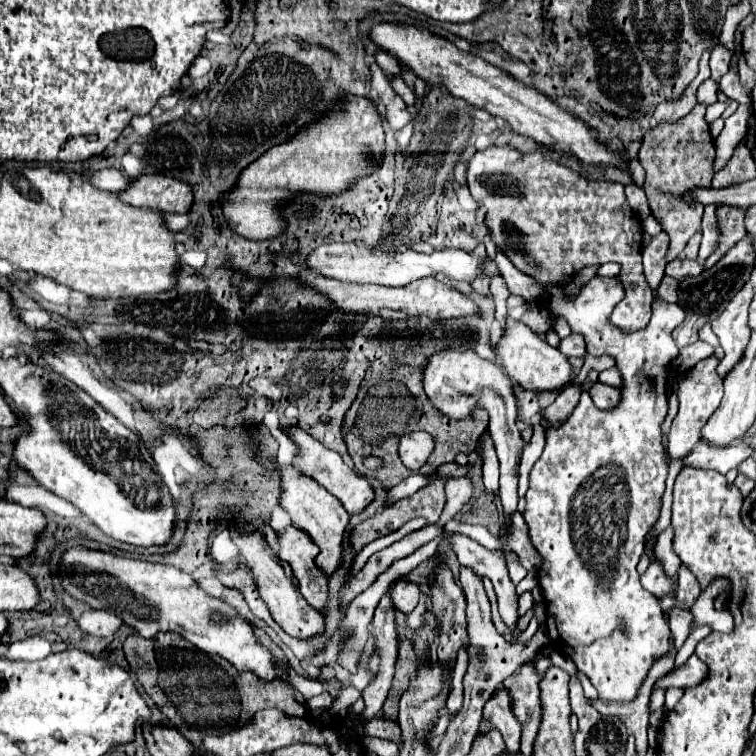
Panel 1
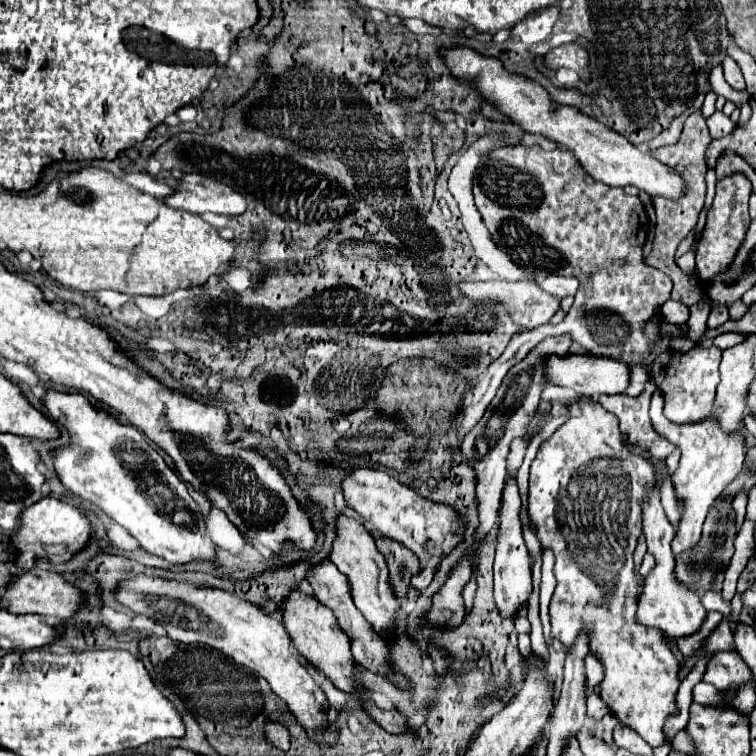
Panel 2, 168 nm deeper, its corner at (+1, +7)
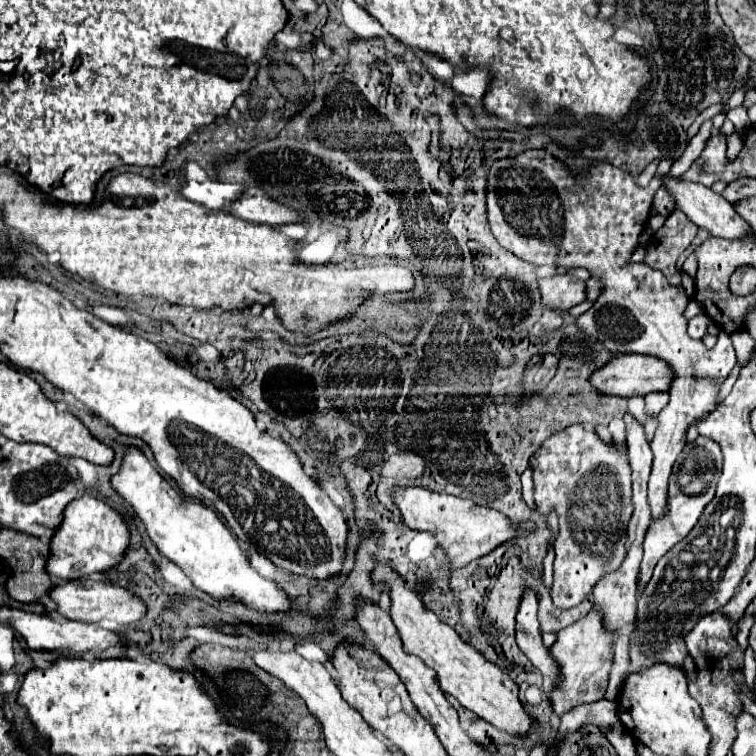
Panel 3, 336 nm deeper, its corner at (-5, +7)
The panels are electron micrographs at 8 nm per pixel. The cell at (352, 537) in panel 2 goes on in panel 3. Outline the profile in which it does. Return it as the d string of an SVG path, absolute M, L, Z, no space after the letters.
M379 564L373 572L373 580L385 580L391 586L391 618L403 640L407 654L419 656L429 668L437 672L443 692L457 698L465 708L475 712L485 722L509 736L527 736L533 730L533 716L523 708L519 700L519 684L509 678L497 664L487 662L471 644L463 642L461 636L445 622L441 622L431 610L425 608L423 600L405 586L405 580L389 566Z

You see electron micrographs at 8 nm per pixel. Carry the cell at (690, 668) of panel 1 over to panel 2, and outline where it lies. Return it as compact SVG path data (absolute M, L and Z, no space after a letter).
M715 652L703 674L703 682L709 682L719 690L741 688L749 680L753 680L749 666L733 652Z

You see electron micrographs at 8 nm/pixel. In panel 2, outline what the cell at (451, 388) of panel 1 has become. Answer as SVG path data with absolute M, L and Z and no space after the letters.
M507 478L501 508L499 508L499 534L497 534L497 554L495 554L495 602L505 618L513 618L519 612L519 606L531 596L531 570L527 546L521 532L521 496L515 478Z

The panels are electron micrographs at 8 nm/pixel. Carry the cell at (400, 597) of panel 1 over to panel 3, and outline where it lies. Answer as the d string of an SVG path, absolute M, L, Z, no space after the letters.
M395 488L393 500L397 508L401 510L403 522L411 530L433 532L439 546L445 548L453 570L457 566L463 566L477 558L487 556L491 550L509 542L511 538L517 538L519 534L531 534L537 530L533 522L521 522L521 526L513 528L509 518L497 510L489 510L489 508L473 504L471 500L449 496L445 492L433 492L427 488Z

